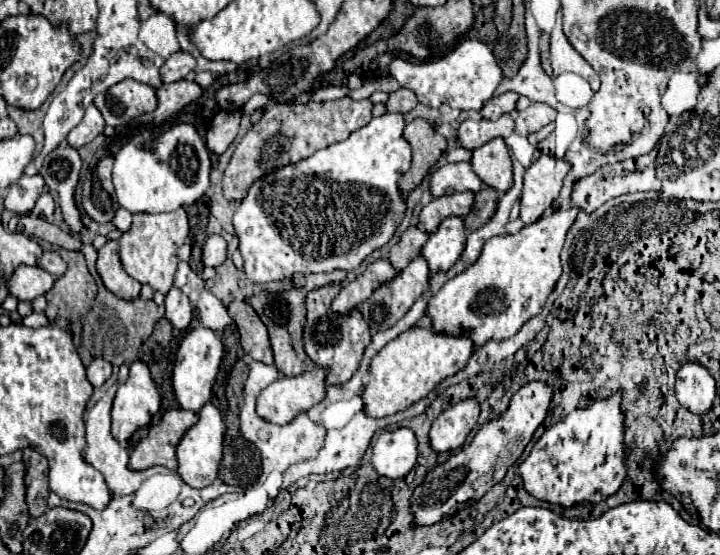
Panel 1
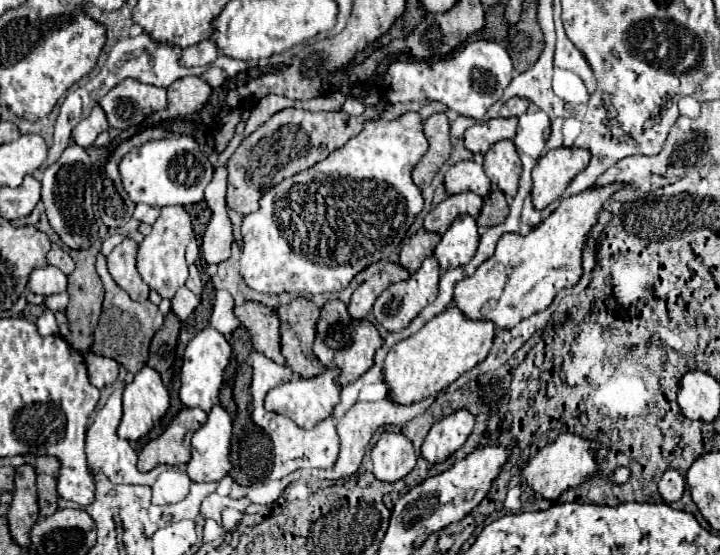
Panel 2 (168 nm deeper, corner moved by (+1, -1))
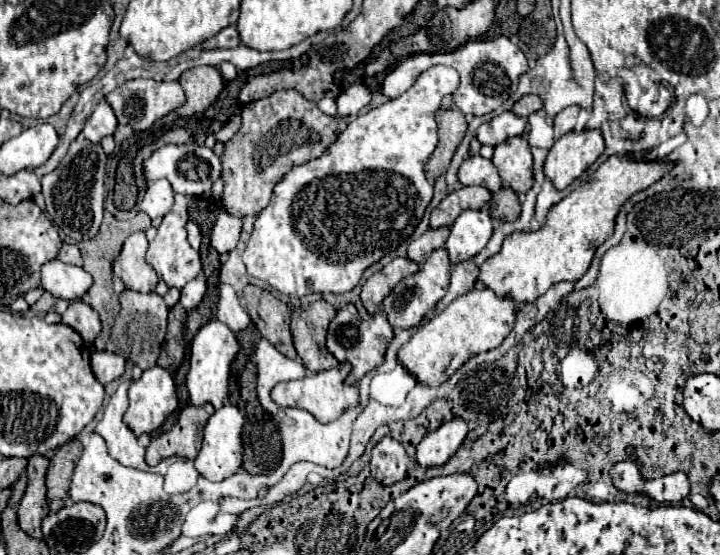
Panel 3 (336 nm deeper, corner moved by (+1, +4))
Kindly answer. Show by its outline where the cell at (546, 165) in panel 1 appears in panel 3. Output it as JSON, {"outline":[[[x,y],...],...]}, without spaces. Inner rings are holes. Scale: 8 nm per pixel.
{"outline":[[[599,129],[565,133],[555,141],[545,159],[545,175],[557,189],[565,189],[581,177],[603,151],[605,143]]]}

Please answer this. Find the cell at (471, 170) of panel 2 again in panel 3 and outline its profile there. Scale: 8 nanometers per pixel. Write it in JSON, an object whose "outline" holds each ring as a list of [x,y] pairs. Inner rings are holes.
{"outline":[[[473,155],[463,161],[463,165],[459,169],[459,181],[463,185],[481,185],[481,187],[489,189],[491,193],[499,191],[503,185],[493,161],[483,159],[481,155]]]}

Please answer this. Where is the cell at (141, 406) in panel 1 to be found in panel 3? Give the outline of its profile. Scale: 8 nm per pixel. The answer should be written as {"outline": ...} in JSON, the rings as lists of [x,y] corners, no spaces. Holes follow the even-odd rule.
{"outline":[[[159,365],[143,371],[139,381],[133,381],[129,387],[129,409],[123,415],[123,421],[131,427],[131,431],[139,437],[143,433],[153,433],[155,429],[159,429],[165,419],[177,409],[179,401],[177,401],[177,389],[175,389],[175,381],[171,377],[171,373]]]}

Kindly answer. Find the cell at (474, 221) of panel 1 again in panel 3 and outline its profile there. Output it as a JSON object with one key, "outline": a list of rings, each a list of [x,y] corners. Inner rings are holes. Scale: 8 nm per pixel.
{"outline":[[[503,187],[501,191],[493,193],[489,215],[493,219],[501,219],[501,221],[515,221],[515,219],[519,219],[521,203],[519,203],[517,193],[511,187]]]}

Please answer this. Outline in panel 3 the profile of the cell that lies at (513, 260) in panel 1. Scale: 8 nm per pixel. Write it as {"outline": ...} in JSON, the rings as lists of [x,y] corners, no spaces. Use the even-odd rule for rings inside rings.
{"outline":[[[631,153],[609,157],[587,181],[549,209],[545,227],[531,235],[527,231],[511,233],[501,251],[483,263],[479,283],[493,289],[497,295],[509,293],[517,303],[533,303],[559,281],[579,281],[589,269],[595,249],[613,235],[615,215],[621,205],[631,195],[657,183],[671,167],[673,163],[643,161],[635,159]]]}

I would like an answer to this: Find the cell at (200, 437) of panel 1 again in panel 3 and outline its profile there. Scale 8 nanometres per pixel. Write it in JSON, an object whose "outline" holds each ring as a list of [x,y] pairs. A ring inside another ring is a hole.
{"outline":[[[229,403],[211,415],[211,419],[203,431],[201,451],[195,459],[195,467],[205,479],[223,481],[223,479],[231,477],[233,473],[237,473],[237,469],[243,465],[243,443],[241,443],[243,423],[245,423],[243,413],[235,405],[229,405]]]}

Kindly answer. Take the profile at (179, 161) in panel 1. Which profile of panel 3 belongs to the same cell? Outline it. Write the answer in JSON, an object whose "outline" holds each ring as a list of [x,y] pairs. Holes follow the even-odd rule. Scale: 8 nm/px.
{"outline":[[[195,143],[165,145],[165,147],[157,149],[147,159],[145,175],[147,175],[147,181],[169,179],[169,183],[175,189],[175,193],[185,193],[185,195],[195,195],[197,197],[197,195],[203,195],[205,191],[209,191],[211,185],[221,177],[221,161],[205,145],[195,145]]]}

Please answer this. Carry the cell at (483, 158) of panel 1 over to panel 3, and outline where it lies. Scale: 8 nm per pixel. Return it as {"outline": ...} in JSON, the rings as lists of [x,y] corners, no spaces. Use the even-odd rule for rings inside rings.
{"outline":[[[511,137],[495,147],[493,163],[501,179],[517,193],[527,193],[533,187],[533,155],[523,137]]]}

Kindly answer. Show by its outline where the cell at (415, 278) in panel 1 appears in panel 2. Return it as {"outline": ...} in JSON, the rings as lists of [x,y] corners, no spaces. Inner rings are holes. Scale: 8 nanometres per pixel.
{"outline":[[[433,256],[425,258],[421,268],[409,276],[409,280],[403,280],[399,284],[389,286],[375,302],[373,306],[373,316],[379,326],[383,326],[389,332],[399,332],[403,330],[431,300],[437,296],[437,282],[439,282],[439,264]]]}

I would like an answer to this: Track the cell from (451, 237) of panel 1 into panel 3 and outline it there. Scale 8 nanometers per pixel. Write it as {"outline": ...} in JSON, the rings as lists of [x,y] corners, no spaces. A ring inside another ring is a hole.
{"outline":[[[463,211],[447,239],[447,251],[451,263],[461,263],[483,251],[487,241],[493,235],[493,223],[487,211]]]}

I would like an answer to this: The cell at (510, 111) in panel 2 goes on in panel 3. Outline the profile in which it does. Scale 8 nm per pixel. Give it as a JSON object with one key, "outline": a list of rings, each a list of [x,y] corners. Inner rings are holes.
{"outline":[[[525,95],[525,97],[521,97],[521,99],[515,103],[513,113],[527,117],[527,115],[539,111],[541,107],[543,107],[543,101],[541,101],[537,95]]]}

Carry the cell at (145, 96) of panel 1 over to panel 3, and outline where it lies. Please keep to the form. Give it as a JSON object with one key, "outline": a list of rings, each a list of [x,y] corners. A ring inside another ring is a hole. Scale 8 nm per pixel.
{"outline":[[[133,79],[133,81],[119,85],[115,91],[111,91],[107,95],[107,103],[113,107],[119,125],[129,125],[135,131],[145,131],[155,121],[169,115],[177,107],[181,107],[185,103],[185,93],[183,93],[183,87],[179,85],[179,81],[171,81],[171,83],[161,81],[159,83],[153,79]]]}

